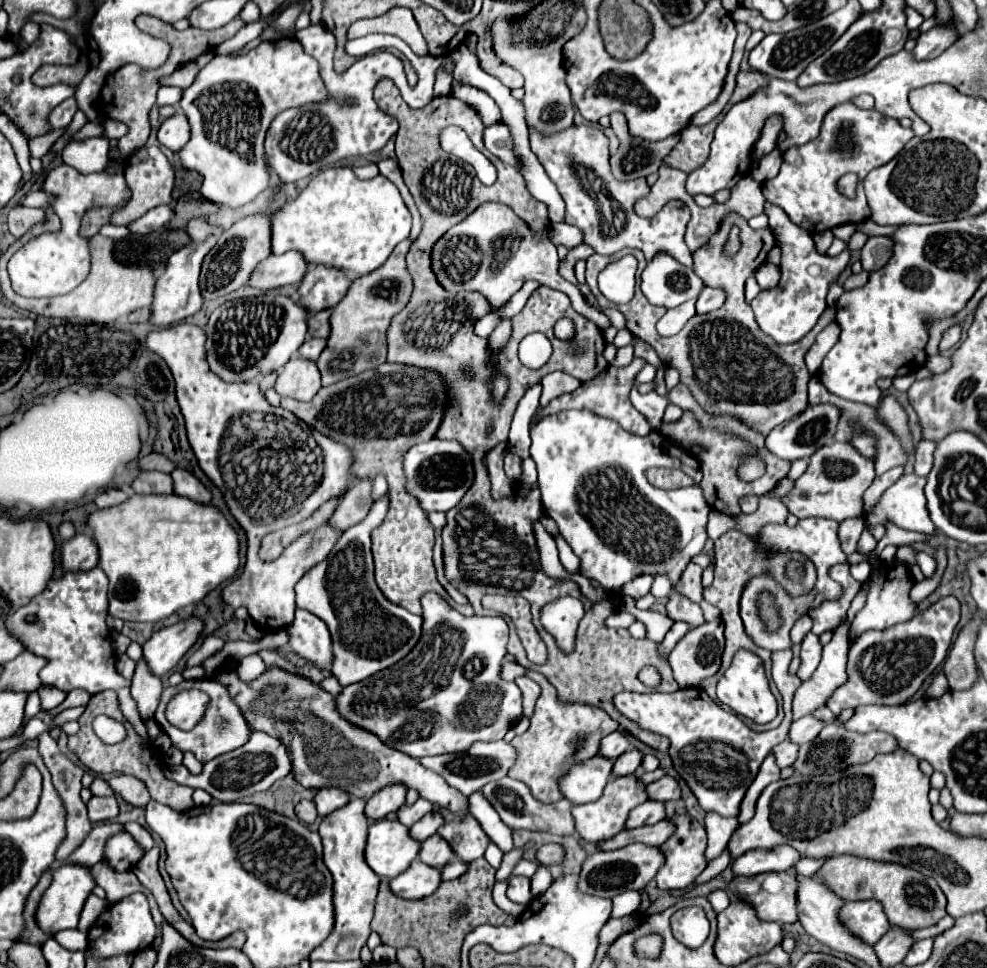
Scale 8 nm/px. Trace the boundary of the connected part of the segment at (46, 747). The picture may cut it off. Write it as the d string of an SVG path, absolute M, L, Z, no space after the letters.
M43 732L39 736L39 754L43 756L43 762L53 778L53 786L61 794L63 804L67 808L67 834L79 834L79 828L91 828L91 822L85 818L85 802L79 796L83 768L71 762L57 748L57 742L49 736L49 732Z

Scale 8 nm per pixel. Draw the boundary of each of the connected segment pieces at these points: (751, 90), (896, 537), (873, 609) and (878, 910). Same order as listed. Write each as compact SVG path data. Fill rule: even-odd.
M749 70L749 72L739 72L737 76L737 88L735 94L731 98L731 104L743 102L749 98L749 94L753 96L759 88L763 88L767 84L767 78L761 76L757 70Z
M887 524L885 530L887 530L885 538L877 542L877 548L873 550L871 556L880 556L881 550L883 550L887 544L895 544L895 546L899 546L899 544L913 544L913 542L923 542L923 544L927 544L927 542L937 534L937 532L933 532L933 534L927 536L927 534L919 534L919 532L909 532L909 530L897 528L897 526L893 526L893 524Z
M895 560L891 564L881 564L881 568L871 584L871 590L867 594L867 604L861 612L857 612L855 622L851 624L849 642L853 642L857 636L861 636L867 630L885 630L899 622L907 622L915 614L915 604L909 598L911 586L913 586L913 578L907 570L907 566L903 566L899 560Z
M877 900L847 902L841 910L841 918L853 934L859 934L867 944L875 944L891 928L883 904Z

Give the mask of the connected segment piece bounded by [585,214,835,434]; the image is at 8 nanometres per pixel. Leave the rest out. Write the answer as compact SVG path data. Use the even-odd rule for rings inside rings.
M729 214L719 232L709 240L707 246L699 248L693 254L693 270L695 274L705 282L705 286L719 286L727 292L727 304L723 304L719 310L711 312L709 316L693 316L683 330L677 336L671 338L663 338L657 334L655 330L655 322L665 314L665 308L655 308L647 302L647 298L643 298L641 291L641 274L647 265L645 256L641 250L625 248L616 254L602 256L597 253L593 254L586 260L586 283L591 292L597 296L599 304L603 308L617 308L625 314L627 318L627 330L633 332L637 338L645 340L647 344L651 344L657 352L657 356L669 364L675 366L681 374L681 382L689 386L689 390L693 392L693 396L697 398L697 402L711 414L721 414L721 412L731 412L735 416L739 416L741 420L745 420L749 426L757 428L763 434L769 434L777 424L793 418L795 414L801 414L809 402L807 402L807 384L811 380L811 374L805 366L805 352L811 348L811 344L815 342L815 336L835 320L835 310L827 308L819 322L813 326L811 334L807 334L805 338L801 338L799 342L793 344L777 344L773 342L773 338L767 338L753 316L751 306L745 300L745 280L767 260L769 250L775 246L775 234L767 228L767 230L753 230L749 228L747 220L739 218L737 214ZM733 226L741 228L741 250L735 258L725 258L723 256L723 244L729 236L729 230ZM632 254L638 261L636 272L635 296L631 302L627 304L615 304L611 300L607 300L598 288L598 274L611 263L613 260ZM699 326L705 326L707 330L701 334Z

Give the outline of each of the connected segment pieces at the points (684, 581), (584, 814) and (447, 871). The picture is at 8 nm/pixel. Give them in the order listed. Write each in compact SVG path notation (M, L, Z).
M689 564L683 570L679 582L675 584L675 592L685 596L685 598L689 598L691 602L701 602L703 600L703 596L701 596L701 590L703 590L703 586L701 586L701 572L703 572L701 566Z
M629 774L629 776L613 776L611 782L607 784L607 790L603 792L603 798L599 802L589 802L589 804L577 804L573 806L575 814L575 824L579 830L579 836L589 840L589 842L603 842L607 838L613 838L615 834L621 832L627 814L633 806L647 802L647 784L639 780L639 774Z
M453 860L453 862L449 862L449 864L441 870L443 880L455 880L455 878L459 878L461 874L465 874L467 868L469 868L469 864L465 864L465 862L461 862L461 860Z

